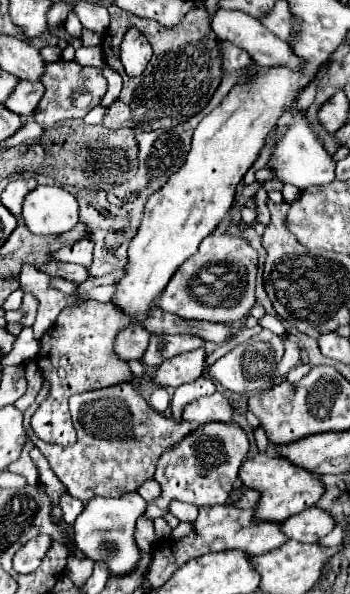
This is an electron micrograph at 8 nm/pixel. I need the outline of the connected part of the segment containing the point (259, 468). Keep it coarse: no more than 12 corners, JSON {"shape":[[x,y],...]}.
{"shape":[[282,455],[240,467],[262,493],[256,517],[282,523],[322,497],[318,475]]}

